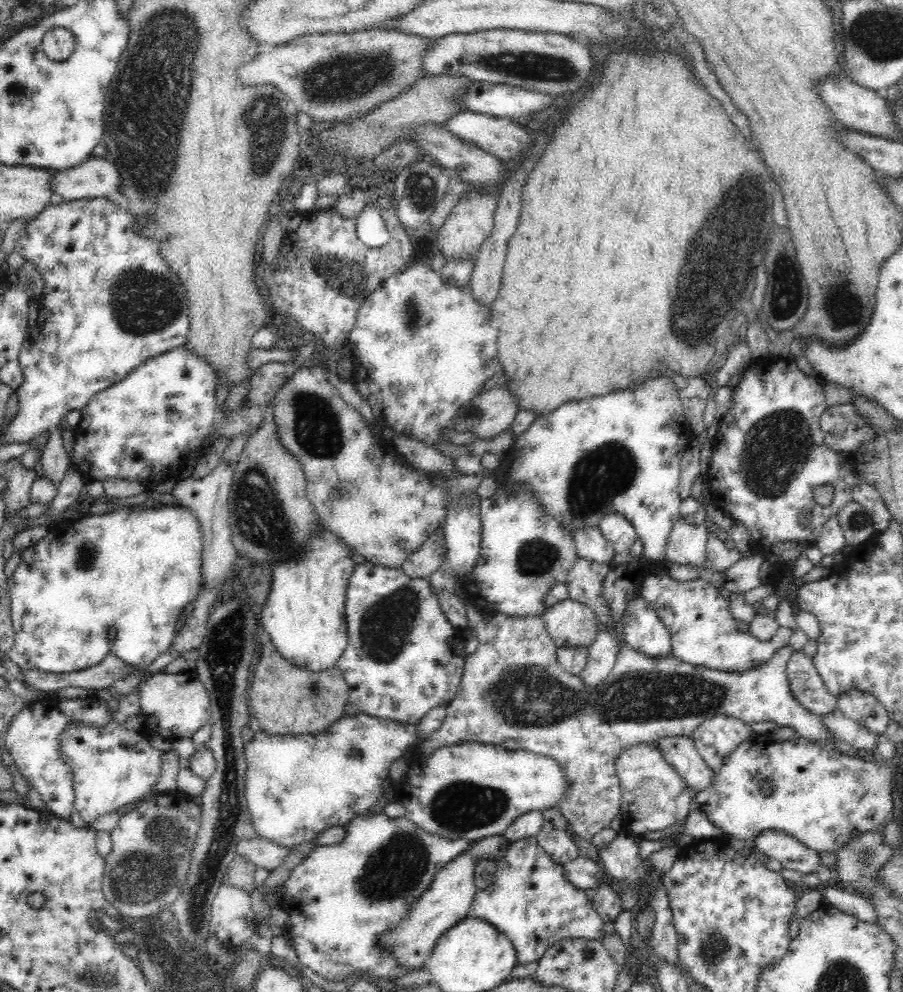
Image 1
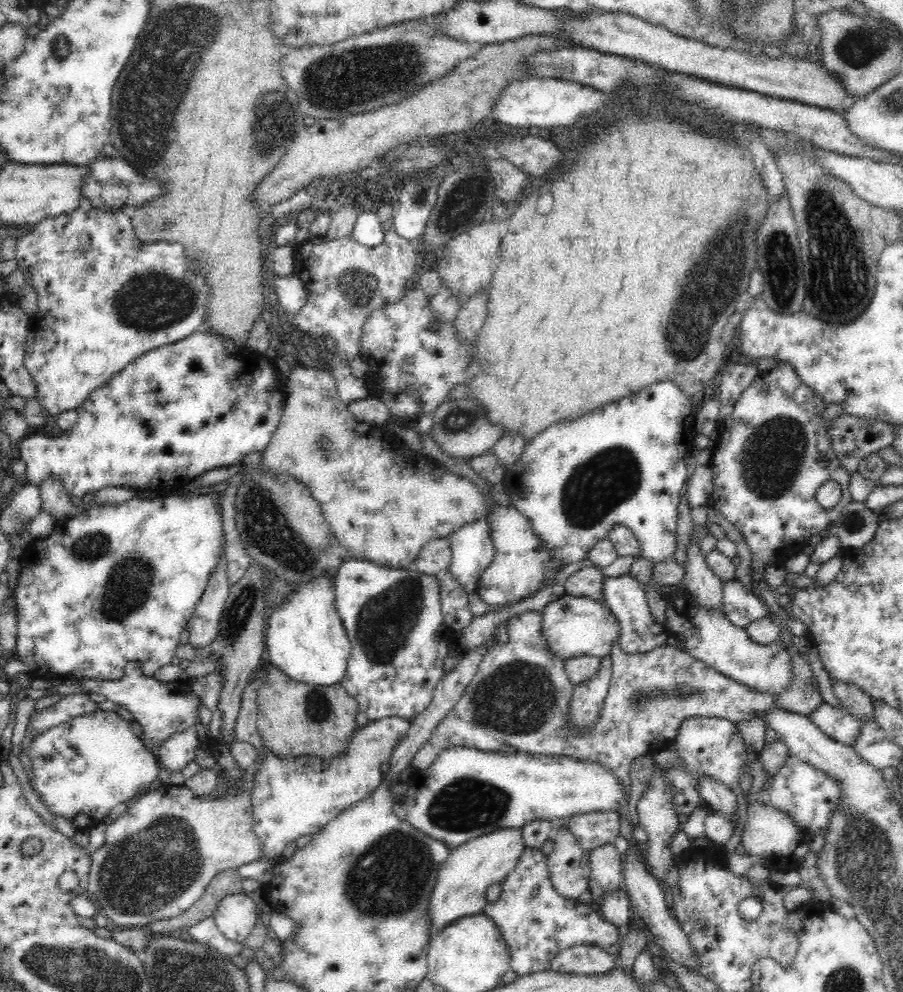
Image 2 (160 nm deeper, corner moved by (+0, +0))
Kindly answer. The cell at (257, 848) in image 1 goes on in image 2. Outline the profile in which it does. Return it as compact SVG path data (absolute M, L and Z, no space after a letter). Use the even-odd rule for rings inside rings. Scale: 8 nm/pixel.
M263 742L262 746L254 746L254 749L256 749L258 760L254 763L253 767L250 767L243 774L243 778L239 781L239 787L236 788L236 794L230 794L230 796L217 799L198 799L192 795L192 791L186 789L184 786L168 786L161 784L159 788L142 796L138 796L135 800L131 801L125 812L108 824L105 830L104 844L100 844L98 848L89 851L90 870L88 874L87 894L95 903L99 904L100 911L106 919L108 919L113 928L142 928L152 922L158 922L158 920L176 918L176 916L188 912L187 910L197 900L202 898L205 888L216 875L219 875L222 871L228 870L229 868L237 869L239 866L254 862L260 858L262 849L260 849L260 841L258 841L258 837L256 837L253 831L255 822L253 821L251 794L254 786L256 786L256 772L258 772L256 766L260 764L262 757L264 757L269 750L265 748Z

